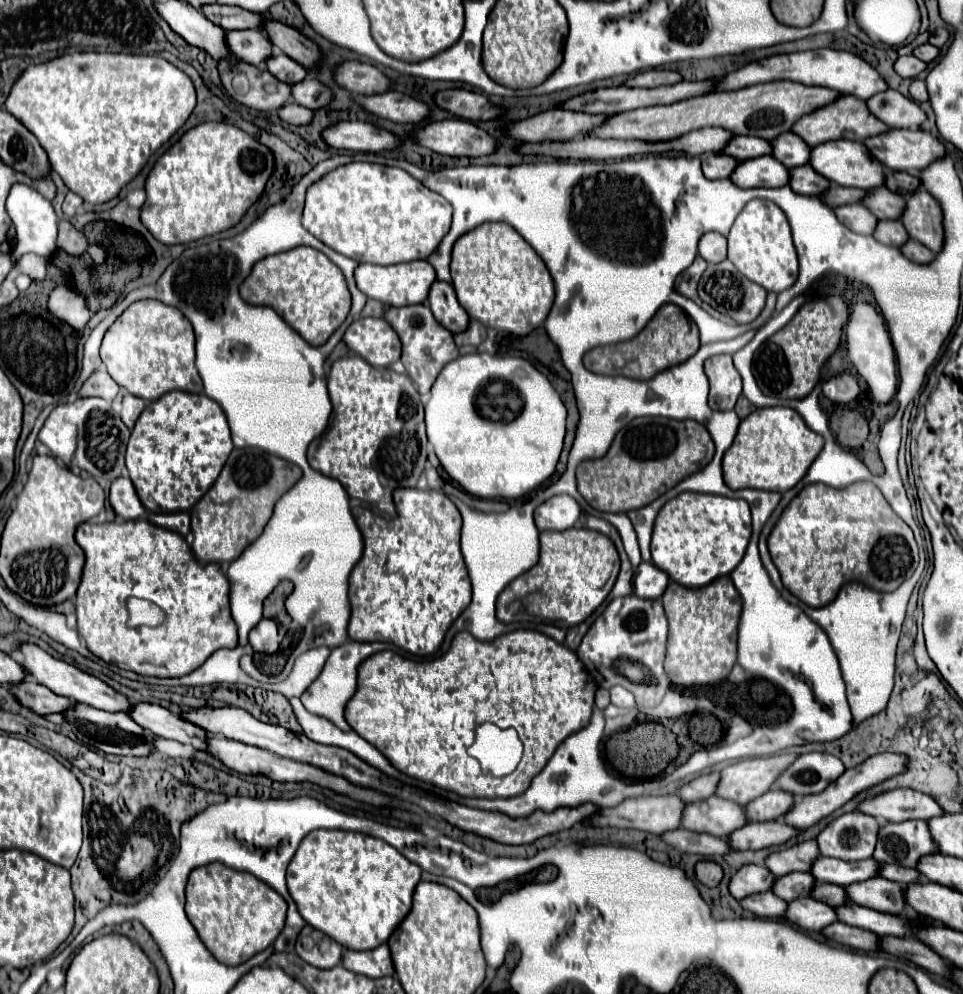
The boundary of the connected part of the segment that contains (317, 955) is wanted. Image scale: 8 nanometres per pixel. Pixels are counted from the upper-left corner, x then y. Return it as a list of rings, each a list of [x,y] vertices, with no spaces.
[[[306,925],[296,941],[296,953],[318,969],[332,969],[340,963],[344,947],[336,943],[332,937],[324,935],[322,931]]]

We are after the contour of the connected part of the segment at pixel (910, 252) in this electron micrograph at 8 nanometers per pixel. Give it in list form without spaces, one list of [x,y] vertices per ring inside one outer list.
[[[908,239],[908,241],[900,247],[900,251],[904,253],[904,257],[908,257],[908,259],[914,261],[914,263],[930,263],[930,261],[934,259],[934,253],[932,253],[930,249],[926,249],[922,243],[914,241],[914,239]]]

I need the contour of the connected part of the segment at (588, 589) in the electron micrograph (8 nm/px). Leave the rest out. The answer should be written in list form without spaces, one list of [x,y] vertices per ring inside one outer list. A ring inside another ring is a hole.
[[[576,527],[568,531],[542,531],[538,563],[500,593],[496,615],[504,623],[538,615],[550,621],[564,621],[566,627],[574,627],[608,597],[618,571],[618,551],[606,535]]]

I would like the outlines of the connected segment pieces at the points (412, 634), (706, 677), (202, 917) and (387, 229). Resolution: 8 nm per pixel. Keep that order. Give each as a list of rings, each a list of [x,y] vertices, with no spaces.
[[[396,489],[394,493],[396,517],[380,519],[366,507],[354,507],[352,515],[364,537],[364,553],[350,573],[350,607],[352,617],[348,625],[348,637],[354,641],[384,641],[412,655],[432,655],[452,621],[468,607],[472,599],[470,579],[460,553],[460,527],[462,517],[456,505],[434,489]]]
[[[718,577],[700,589],[670,581],[662,595],[662,603],[670,623],[664,661],[668,679],[684,687],[710,685],[726,679],[736,663],[736,627],[742,611],[740,595],[730,577]]]
[[[208,863],[192,869],[186,885],[186,915],[206,949],[224,965],[240,965],[270,947],[286,919],[286,901],[252,873]]]
[[[348,163],[306,191],[302,225],[330,249],[358,261],[374,265],[394,265],[426,259],[452,221],[452,205],[426,189],[418,179],[398,167],[378,163]]]

